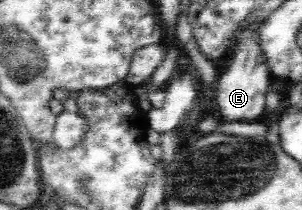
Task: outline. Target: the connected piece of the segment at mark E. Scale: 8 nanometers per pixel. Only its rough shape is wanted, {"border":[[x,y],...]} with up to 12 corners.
{"border":[[253,33],[237,35],[214,84],[222,122],[264,116],[274,77]]}

